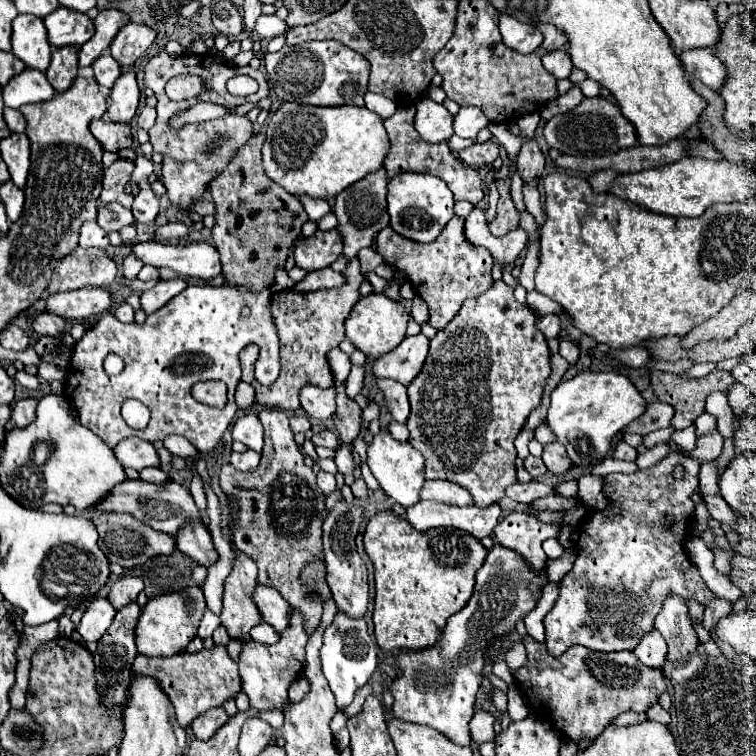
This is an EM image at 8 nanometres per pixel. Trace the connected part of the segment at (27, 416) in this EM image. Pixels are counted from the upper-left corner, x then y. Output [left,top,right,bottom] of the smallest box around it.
[6,399,36,427]

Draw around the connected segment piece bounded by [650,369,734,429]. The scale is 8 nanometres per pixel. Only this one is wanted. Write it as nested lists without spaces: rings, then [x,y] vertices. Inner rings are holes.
[[[652,371],[650,373],[650,385],[654,389],[654,395],[672,405],[674,407],[674,419],[672,419],[672,427],[674,429],[686,429],[694,423],[694,419],[698,415],[704,413],[704,403],[706,403],[706,397],[712,393],[712,391],[724,391],[728,393],[730,387],[734,385],[734,377],[728,373],[728,371],[712,371],[710,375],[706,377],[680,377],[680,375],[672,375],[672,373],[664,373],[664,371]]]

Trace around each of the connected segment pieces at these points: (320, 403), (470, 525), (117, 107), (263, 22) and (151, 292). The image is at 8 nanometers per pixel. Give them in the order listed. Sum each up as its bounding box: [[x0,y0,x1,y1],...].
[[300,385,336,421],[406,501,502,539],[108,71,140,123],[256,15,288,41],[140,279,186,315]]

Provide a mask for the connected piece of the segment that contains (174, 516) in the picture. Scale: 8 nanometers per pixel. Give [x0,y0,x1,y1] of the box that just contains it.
[94,479,200,535]

